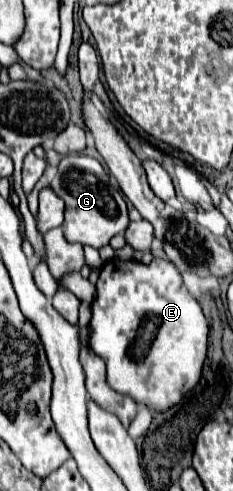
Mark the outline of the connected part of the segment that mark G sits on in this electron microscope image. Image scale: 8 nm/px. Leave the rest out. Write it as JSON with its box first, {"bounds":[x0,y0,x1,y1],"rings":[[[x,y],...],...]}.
{"bounds":[51,155,129,249],"rings":[[[67,155],[61,159],[57,175],[51,181],[51,189],[65,201],[65,221],[63,233],[71,243],[91,245],[95,249],[107,245],[111,237],[123,233],[129,225],[127,205],[119,187],[113,185],[111,175],[103,165],[87,155]]]}

